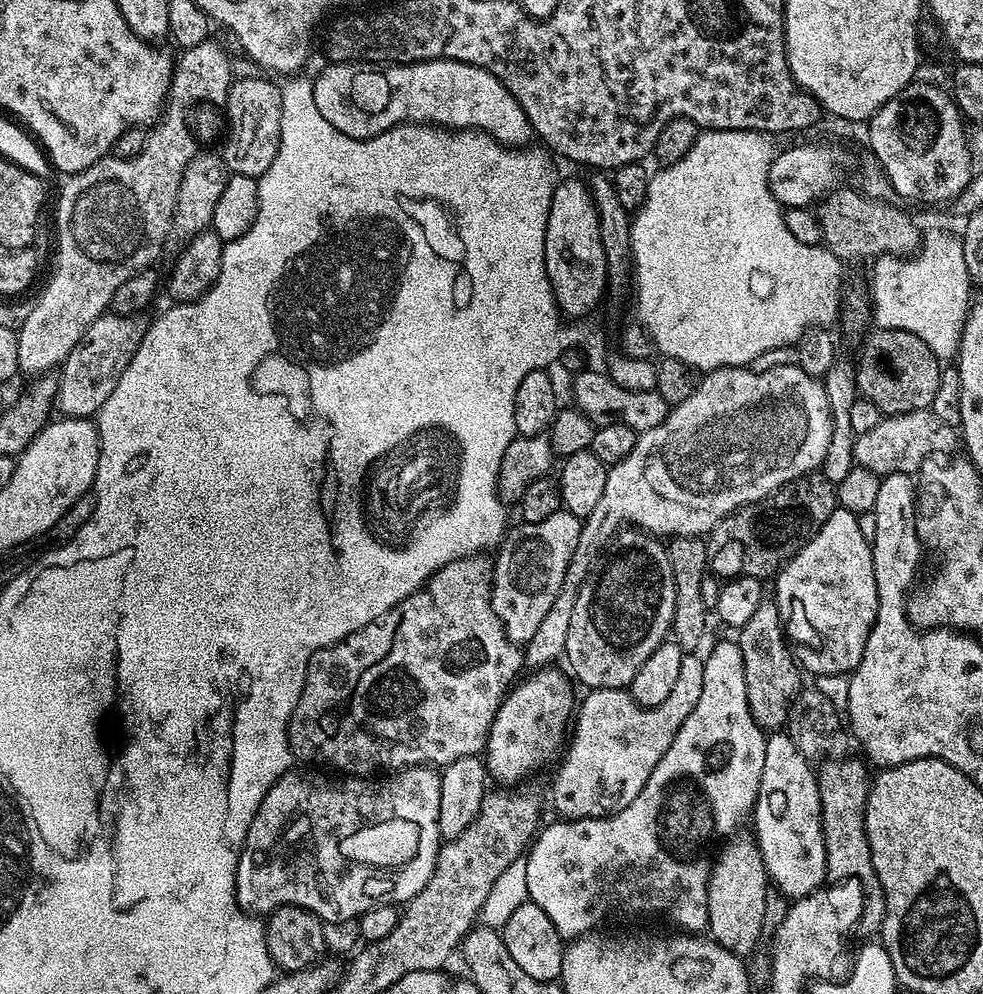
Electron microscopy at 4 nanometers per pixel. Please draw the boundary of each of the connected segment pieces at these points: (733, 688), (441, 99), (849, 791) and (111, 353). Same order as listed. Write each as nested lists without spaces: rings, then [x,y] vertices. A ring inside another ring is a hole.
[[[735,639],[720,640],[704,656],[704,669],[702,670],[702,698],[698,698],[698,706],[690,710],[690,718],[682,722],[674,742],[670,742],[670,750],[662,754],[662,762],[654,766],[654,774],[642,786],[642,794],[626,806],[626,810],[615,812],[613,816],[603,816],[593,820],[566,820],[561,819],[560,824],[552,824],[549,828],[541,827],[538,835],[531,841],[526,852],[526,886],[528,887],[528,900],[531,903],[542,906],[546,910],[550,922],[558,930],[562,938],[575,938],[587,936],[595,933],[596,928],[603,920],[608,920],[611,916],[661,916],[664,920],[669,920],[673,924],[673,929],[683,930],[688,934],[700,934],[708,927],[707,914],[707,886],[709,873],[712,870],[713,861],[708,858],[708,844],[715,840],[723,841],[731,837],[732,831],[739,826],[740,820],[749,819],[750,813],[756,807],[756,795],[758,786],[762,778],[762,761],[766,759],[766,732],[759,728],[750,714],[750,706],[746,698],[746,678],[744,677],[744,667],[742,666],[742,654],[739,643]]]
[[[423,60],[421,64],[394,64],[391,62],[381,66],[376,62],[332,62],[320,72],[320,77],[312,80],[312,97],[314,98],[314,106],[318,106],[318,114],[322,114],[322,118],[326,118],[326,122],[330,122],[330,126],[334,126],[334,130],[338,130],[342,134],[346,134],[350,138],[358,138],[359,140],[369,140],[378,134],[382,134],[391,128],[397,128],[400,124],[431,124],[442,128],[451,128],[453,130],[475,130],[484,132],[488,136],[493,136],[499,144],[505,146],[524,146],[529,143],[530,125],[528,115],[522,110],[522,106],[510,94],[510,90],[506,90],[506,86],[498,78],[494,78],[494,74],[490,74],[486,70],[482,70],[473,64],[463,64],[460,60]]]
[[[824,762],[819,765],[816,781],[820,791],[820,817],[824,819],[824,845],[826,846],[826,870],[827,879],[832,882],[844,879],[858,879],[862,884],[865,894],[865,904],[862,906],[862,914],[858,925],[858,932],[872,938],[879,933],[880,927],[886,918],[886,894],[882,890],[882,882],[878,882],[878,874],[874,870],[874,862],[868,845],[868,835],[864,825],[864,811],[868,801],[868,790],[870,787],[869,765],[844,764],[848,762]]]
[[[105,314],[99,316],[93,324],[82,334],[80,343],[70,350],[70,354],[64,360],[59,369],[58,387],[56,389],[55,407],[60,408],[59,415],[83,416],[92,418],[99,413],[100,408],[114,394],[114,386],[118,386],[118,378],[130,366],[130,358],[138,350],[142,338],[146,334],[149,321],[143,315],[117,316]]]

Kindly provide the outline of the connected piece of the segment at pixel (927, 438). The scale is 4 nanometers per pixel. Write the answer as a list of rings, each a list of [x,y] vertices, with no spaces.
[[[919,408],[897,416],[884,416],[878,426],[874,426],[874,430],[866,430],[866,434],[856,437],[852,444],[852,459],[857,465],[881,478],[903,472],[915,474],[927,456],[932,456],[935,452],[948,452],[955,444],[957,447],[957,429],[942,422],[942,418],[938,418],[938,414],[931,410]]]

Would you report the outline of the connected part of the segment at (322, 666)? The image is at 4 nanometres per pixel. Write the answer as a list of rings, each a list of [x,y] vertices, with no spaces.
[[[473,554],[463,556],[446,566],[442,566],[414,594],[410,594],[402,602],[398,602],[386,614],[382,614],[374,622],[362,626],[362,630],[352,632],[338,643],[320,648],[310,658],[308,673],[304,679],[304,689],[298,698],[296,708],[292,711],[292,719],[288,721],[288,744],[292,747],[292,755],[297,761],[309,760],[309,765],[329,764],[337,768],[337,773],[351,774],[356,778],[364,778],[376,774],[379,768],[384,770],[403,770],[421,766],[443,766],[458,758],[480,756],[487,746],[488,731],[494,722],[496,712],[504,703],[504,697],[513,687],[514,681],[521,675],[522,652],[512,639],[504,632],[498,614],[492,609],[492,570],[494,567],[487,555]]]

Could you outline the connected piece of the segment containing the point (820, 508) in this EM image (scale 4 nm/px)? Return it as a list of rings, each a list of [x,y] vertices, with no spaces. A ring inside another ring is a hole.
[[[823,471],[808,472],[804,476],[786,482],[781,488],[775,488],[771,496],[762,498],[753,504],[738,509],[724,520],[718,521],[707,537],[708,568],[711,575],[717,578],[731,578],[733,576],[758,576],[761,578],[775,577],[780,569],[798,555],[800,548],[822,530],[826,518],[838,507],[837,489],[826,479]]]

